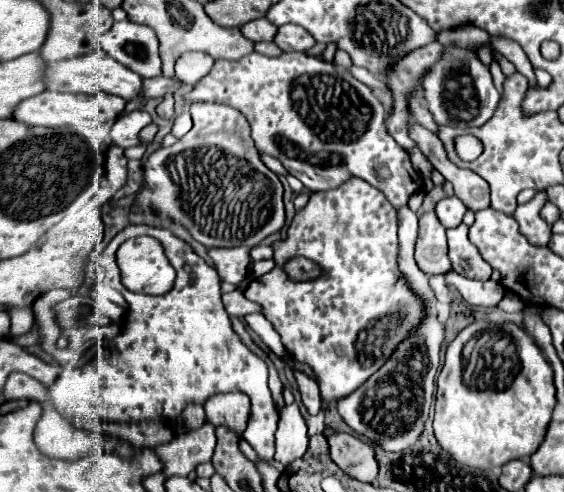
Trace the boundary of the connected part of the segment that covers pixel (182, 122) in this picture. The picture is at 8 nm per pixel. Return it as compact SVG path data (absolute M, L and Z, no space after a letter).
M184 112L184 114L180 114L180 116L174 120L172 134L174 134L176 138L182 138L184 134L190 132L190 128L192 128L192 116L190 116L190 112Z

